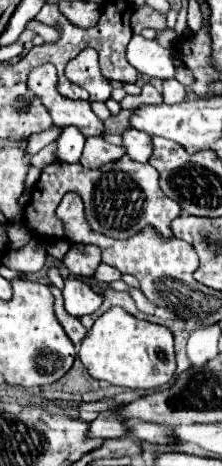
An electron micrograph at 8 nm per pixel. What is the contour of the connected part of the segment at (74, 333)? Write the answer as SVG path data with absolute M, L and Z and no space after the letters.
M49 286L49 288L51 288L51 292L53 292L53 296L55 296L55 314L57 314L57 320L61 322L61 326L63 326L63 330L67 332L67 336L71 338L71 342L73 342L75 346L79 346L81 340L83 340L85 334L87 334L87 328L81 326L79 318L73 318L71 314L67 314L67 310L63 308L61 290L59 290L57 286Z

